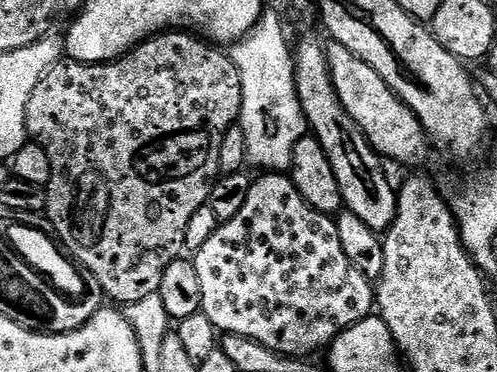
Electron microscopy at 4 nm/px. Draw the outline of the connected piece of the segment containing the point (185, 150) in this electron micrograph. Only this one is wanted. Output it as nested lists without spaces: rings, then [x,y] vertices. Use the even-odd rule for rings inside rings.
[[[180,31],[155,35],[112,63],[60,61],[32,89],[26,106],[26,134],[48,153],[52,173],[45,186],[44,215],[50,218],[53,234],[67,252],[76,243],[76,235],[70,235],[72,227],[68,219],[72,205],[70,183],[74,183],[76,175],[92,169],[94,183],[82,185],[100,185],[106,193],[106,211],[98,241],[88,251],[76,249],[73,258],[88,275],[90,270],[89,278],[102,286],[103,293],[110,298],[107,300],[127,305],[158,293],[160,281],[164,281],[164,269],[183,254],[192,213],[207,206],[210,189],[220,175],[220,141],[224,141],[227,129],[239,122],[241,113],[240,73],[229,54]]]

